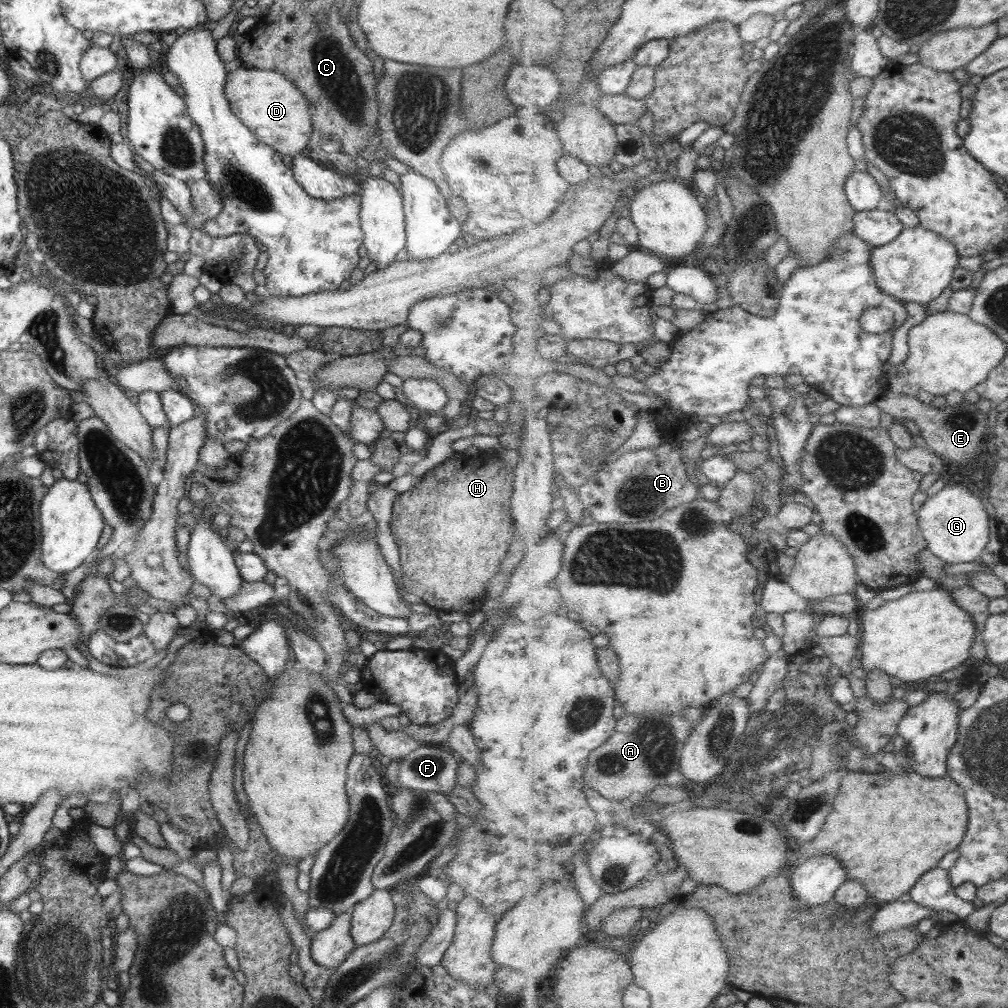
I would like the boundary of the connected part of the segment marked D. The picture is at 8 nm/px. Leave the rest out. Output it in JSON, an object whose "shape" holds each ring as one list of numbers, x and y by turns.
{"shape":[[239,64,226,72,223,93,231,113,255,136,255,139,279,155,295,158,305,148,311,136,308,103,298,89,281,76,267,69,255,69]]}

